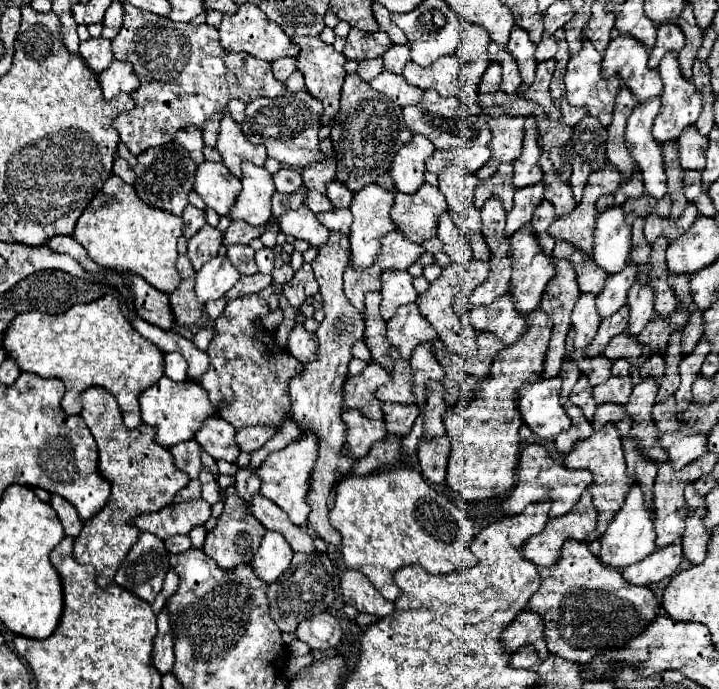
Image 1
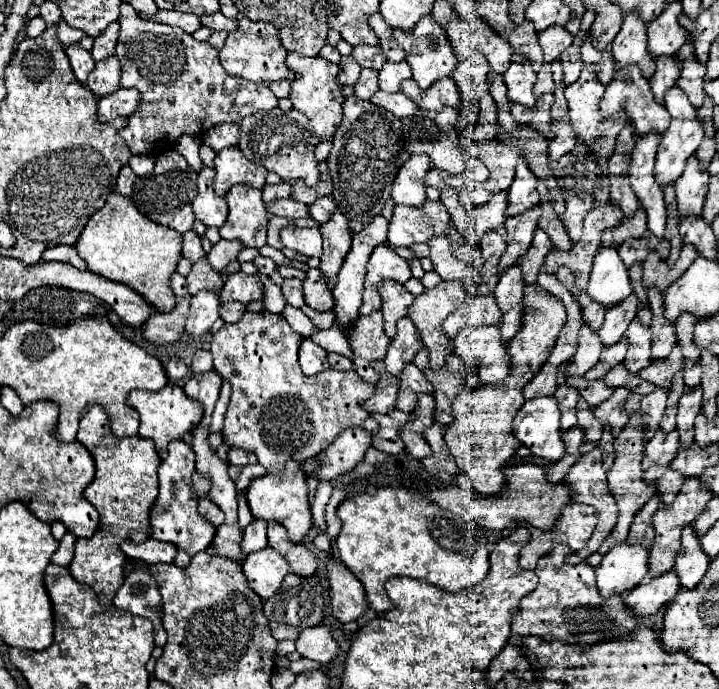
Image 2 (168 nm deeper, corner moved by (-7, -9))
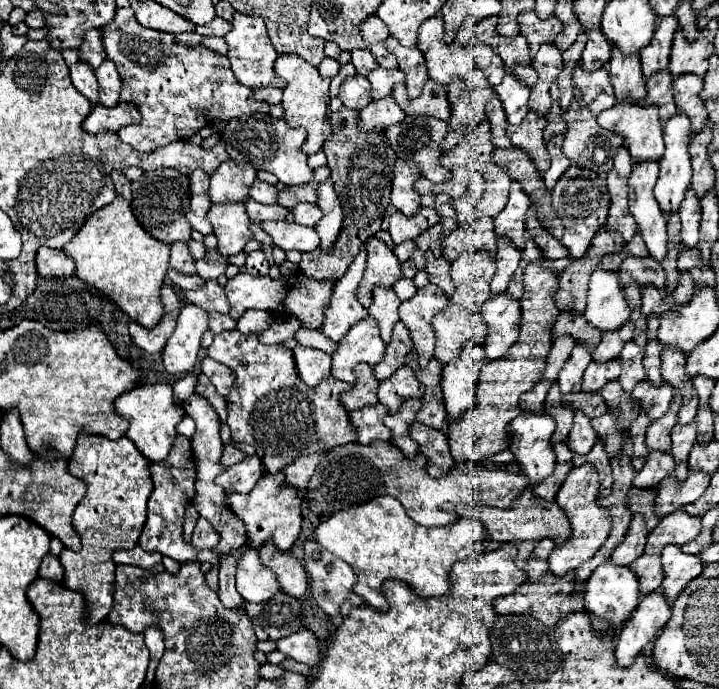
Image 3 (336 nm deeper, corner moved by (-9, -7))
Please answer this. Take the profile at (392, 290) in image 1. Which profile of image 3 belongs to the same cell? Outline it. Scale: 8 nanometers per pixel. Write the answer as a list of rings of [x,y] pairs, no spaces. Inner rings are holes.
[[[383,286],[373,288],[373,304],[367,308],[367,312],[371,318],[377,320],[379,330],[381,330],[381,340],[385,344],[391,338],[393,326],[399,322],[399,312],[397,312],[399,304],[401,300],[393,292],[393,288],[383,288]]]

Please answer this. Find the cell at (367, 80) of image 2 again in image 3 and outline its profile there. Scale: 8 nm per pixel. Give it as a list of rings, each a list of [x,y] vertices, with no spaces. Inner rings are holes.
[[[351,76],[341,84],[339,98],[351,110],[363,110],[371,102],[371,86],[365,76]]]

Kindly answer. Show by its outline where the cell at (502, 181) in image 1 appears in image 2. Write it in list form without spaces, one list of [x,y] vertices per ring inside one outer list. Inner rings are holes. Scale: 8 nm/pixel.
[[[497,192],[487,204],[473,208],[475,240],[487,230],[497,230],[499,234],[505,234],[505,220],[507,220],[505,208],[507,208],[507,192]]]

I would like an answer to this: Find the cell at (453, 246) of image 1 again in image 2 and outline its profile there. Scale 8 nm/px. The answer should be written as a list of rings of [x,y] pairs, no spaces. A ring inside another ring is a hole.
[[[437,236],[429,240],[429,248],[431,248],[431,260],[435,264],[435,272],[443,278],[443,280],[479,280],[479,272],[469,266],[467,262],[461,262],[453,256],[451,250],[451,238],[447,236]]]

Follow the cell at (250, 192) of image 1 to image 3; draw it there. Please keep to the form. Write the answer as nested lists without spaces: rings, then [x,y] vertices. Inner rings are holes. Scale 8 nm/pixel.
[[[243,202],[213,204],[207,212],[207,220],[211,222],[213,234],[217,236],[217,252],[225,258],[239,254],[253,238]]]

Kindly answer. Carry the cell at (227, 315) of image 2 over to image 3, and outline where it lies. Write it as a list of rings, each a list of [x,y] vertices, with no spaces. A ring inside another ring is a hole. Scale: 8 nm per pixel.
[[[209,314],[209,330],[213,334],[233,330],[235,326],[237,326],[237,322],[233,318],[229,318],[227,314]]]

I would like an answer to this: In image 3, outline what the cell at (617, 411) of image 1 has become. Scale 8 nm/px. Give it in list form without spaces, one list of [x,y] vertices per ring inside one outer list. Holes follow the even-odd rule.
[[[597,442],[595,448],[593,448],[587,456],[575,454],[575,456],[573,456],[573,464],[577,464],[577,466],[593,464],[593,466],[597,468],[597,472],[599,472],[599,480],[601,480],[603,486],[609,484],[609,480],[611,480],[611,466],[609,466],[609,458],[607,458],[607,454],[605,454],[603,442]]]

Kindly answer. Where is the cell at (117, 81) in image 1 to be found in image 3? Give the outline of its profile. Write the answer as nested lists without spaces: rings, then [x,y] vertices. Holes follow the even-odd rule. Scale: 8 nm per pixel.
[[[117,104],[115,108],[95,106],[93,112],[83,122],[83,130],[87,134],[99,134],[99,132],[119,132],[123,126],[139,124],[139,110],[129,104]]]

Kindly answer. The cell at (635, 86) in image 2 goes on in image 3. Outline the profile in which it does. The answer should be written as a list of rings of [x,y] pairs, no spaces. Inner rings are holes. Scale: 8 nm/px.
[[[615,104],[597,116],[597,124],[625,138],[635,164],[663,156],[663,124],[655,106]]]

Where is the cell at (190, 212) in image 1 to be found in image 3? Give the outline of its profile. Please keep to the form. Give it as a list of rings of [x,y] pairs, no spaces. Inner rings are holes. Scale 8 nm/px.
[[[177,242],[177,244],[171,244],[171,256],[169,256],[169,266],[181,274],[197,274],[195,270],[195,260],[191,258],[189,250],[187,250],[187,244],[183,242]]]

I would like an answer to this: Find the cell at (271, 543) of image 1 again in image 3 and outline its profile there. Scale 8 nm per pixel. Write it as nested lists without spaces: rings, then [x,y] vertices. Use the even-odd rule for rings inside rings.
[[[253,548],[241,552],[235,578],[237,590],[245,602],[265,602],[279,590],[275,574],[259,562],[259,552]]]

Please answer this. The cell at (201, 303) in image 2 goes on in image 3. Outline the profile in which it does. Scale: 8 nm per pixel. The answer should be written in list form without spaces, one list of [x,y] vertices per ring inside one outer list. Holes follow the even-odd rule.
[[[195,304],[181,308],[177,328],[163,348],[163,366],[169,374],[187,374],[197,362],[201,334],[207,330],[207,312]]]

